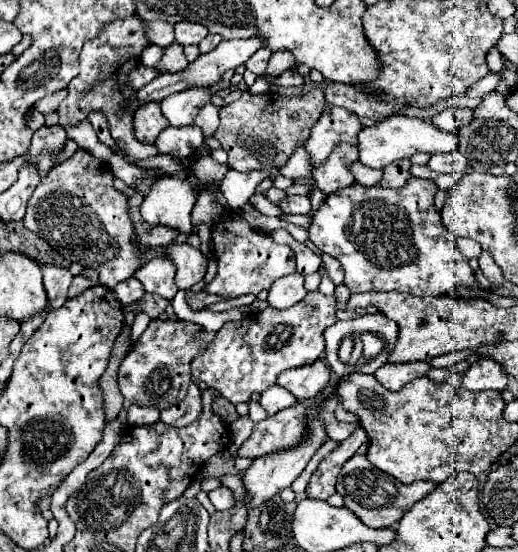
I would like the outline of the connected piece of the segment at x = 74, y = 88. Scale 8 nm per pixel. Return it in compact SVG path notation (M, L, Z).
M128 16L106 26L98 38L84 44L80 54L80 74L68 86L68 96L60 104L60 126L74 126L84 120L92 110L102 110L110 124L110 134L116 142L116 156L124 156L128 162L140 162L152 156L158 156L156 146L140 144L132 134L132 112L120 112L120 106L128 102L134 90L128 84L128 72L140 64L140 52L148 46L144 36L144 26L138 16Z

